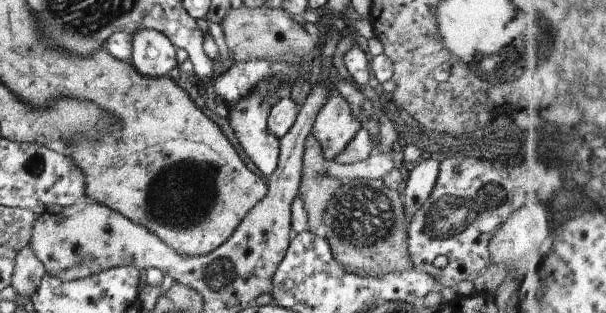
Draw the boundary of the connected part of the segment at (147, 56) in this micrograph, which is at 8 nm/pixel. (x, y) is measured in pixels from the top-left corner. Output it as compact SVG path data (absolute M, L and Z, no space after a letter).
M143 29L132 36L131 65L144 77L167 77L178 66L175 45L155 29Z

